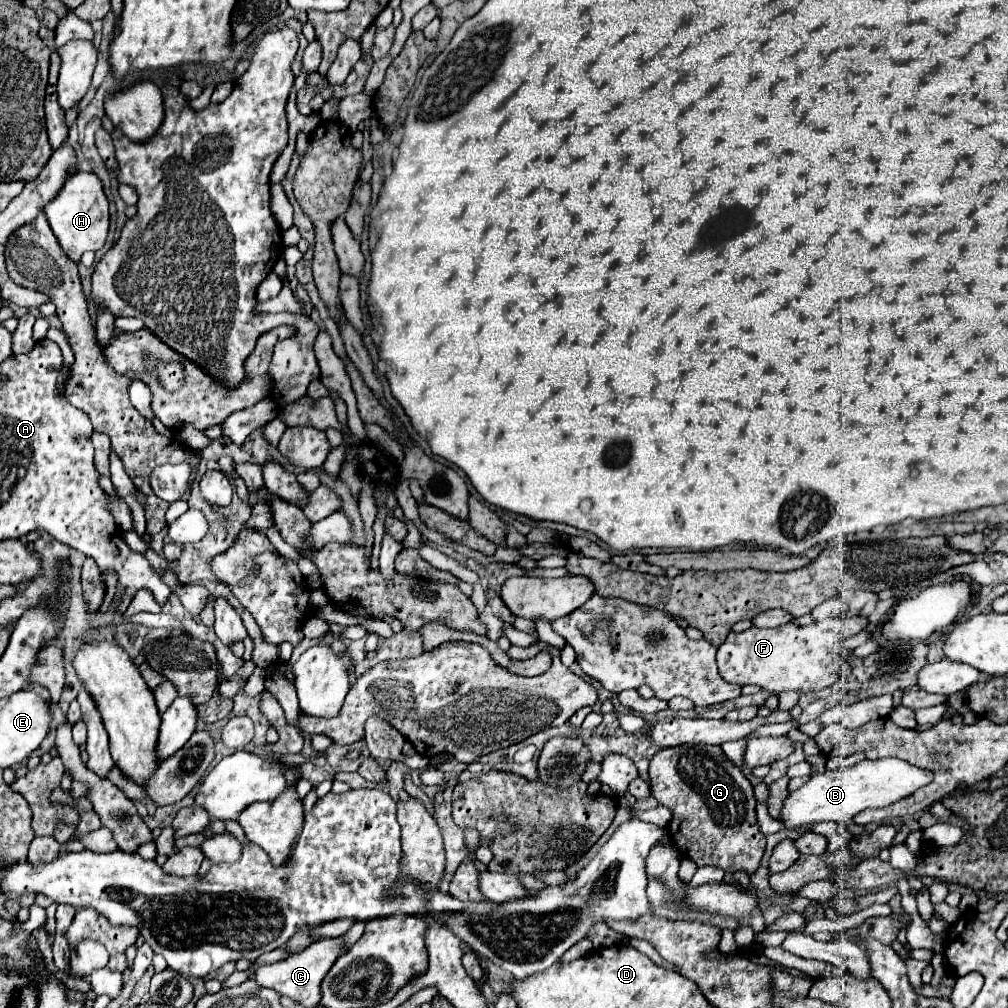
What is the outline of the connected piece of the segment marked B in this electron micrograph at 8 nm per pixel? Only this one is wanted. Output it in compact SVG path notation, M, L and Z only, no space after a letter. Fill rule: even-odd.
M881 758L881 760L861 760L849 768L827 770L825 774L811 776L801 788L789 792L783 802L779 822L787 830L795 830L801 826L815 826L819 822L837 822L839 826L849 826L853 816L865 808L883 808L895 800L901 800L921 786L927 786L933 780L933 774L927 770L919 770L909 762L899 758Z

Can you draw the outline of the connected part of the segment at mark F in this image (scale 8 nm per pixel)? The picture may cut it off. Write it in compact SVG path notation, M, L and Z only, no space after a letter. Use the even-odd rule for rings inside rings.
M839 616L839 618L827 618L823 622L811 622L809 626L797 626L793 620L785 626L777 628L757 628L751 626L745 632L729 632L727 640L717 650L717 664L719 672L727 682L745 686L745 684L757 684L769 692L775 692L779 696L779 710L791 710L799 700L801 692L809 690L821 690L825 686L835 684L841 676L847 676L851 672L849 668L849 650L843 648L843 640L849 636L859 634L867 626L867 620L863 616Z

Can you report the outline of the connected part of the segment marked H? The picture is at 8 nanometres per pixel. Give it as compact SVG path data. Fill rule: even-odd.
M93 172L73 174L69 180L65 180L53 202L45 206L45 216L61 248L71 260L79 262L83 252L99 250L105 244L109 232L109 202L103 192L101 180Z

